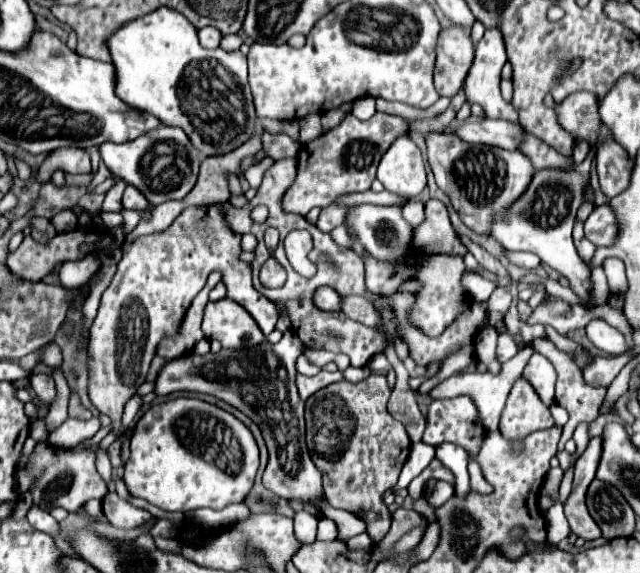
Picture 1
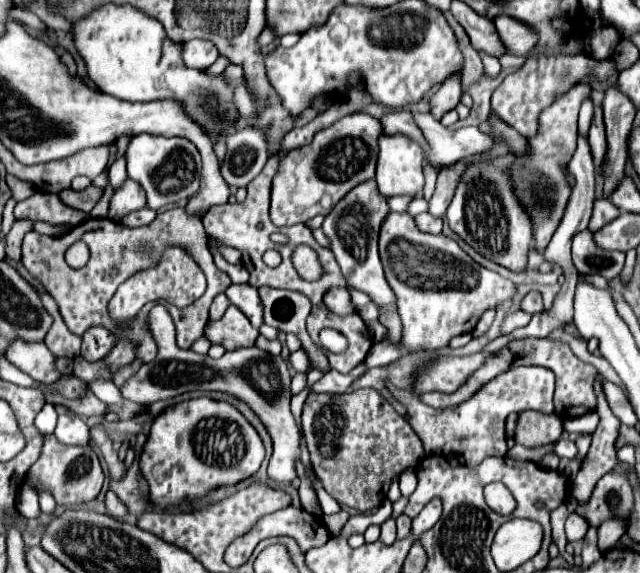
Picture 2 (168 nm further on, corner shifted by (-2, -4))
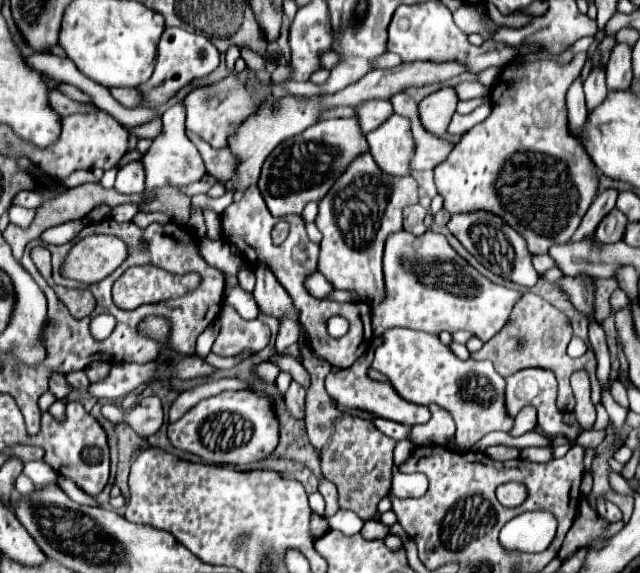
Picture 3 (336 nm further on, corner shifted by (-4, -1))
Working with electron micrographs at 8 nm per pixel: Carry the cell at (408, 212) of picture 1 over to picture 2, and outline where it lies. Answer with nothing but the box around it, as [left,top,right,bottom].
[414,213,442,235]

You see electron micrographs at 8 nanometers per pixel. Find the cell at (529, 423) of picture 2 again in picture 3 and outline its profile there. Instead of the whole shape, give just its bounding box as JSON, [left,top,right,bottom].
[522,448,552,462]

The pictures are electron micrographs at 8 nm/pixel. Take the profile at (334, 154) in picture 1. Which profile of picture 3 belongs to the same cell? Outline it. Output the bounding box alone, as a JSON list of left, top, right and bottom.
[258,118,366,216]

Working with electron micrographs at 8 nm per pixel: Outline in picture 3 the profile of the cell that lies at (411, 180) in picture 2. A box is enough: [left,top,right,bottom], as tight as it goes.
[366,116,414,176]

